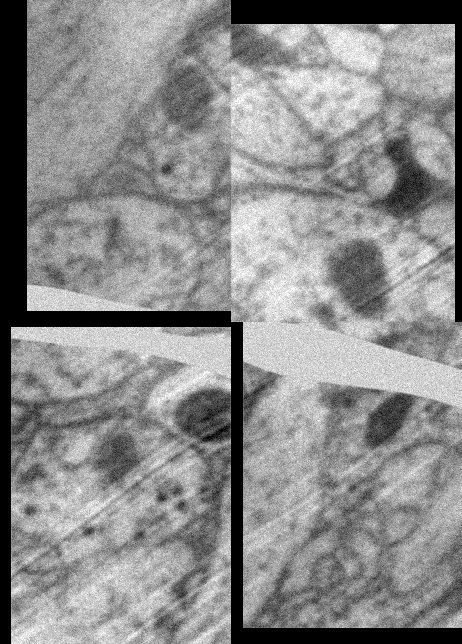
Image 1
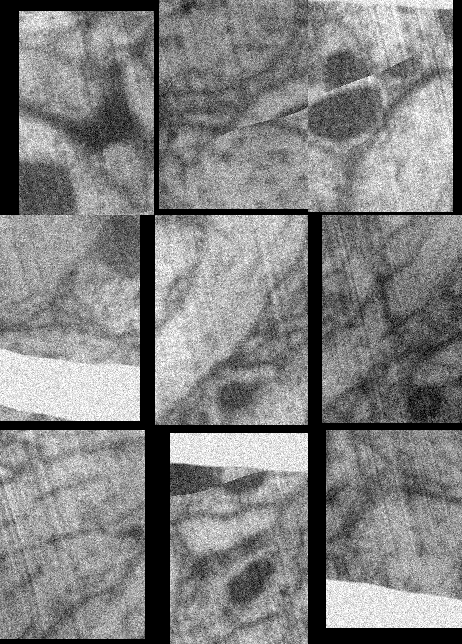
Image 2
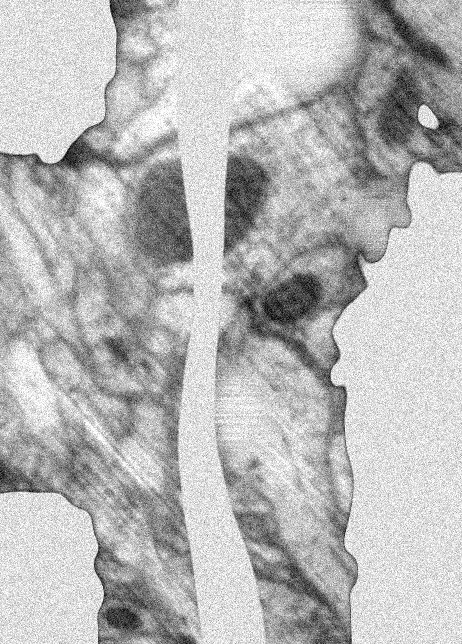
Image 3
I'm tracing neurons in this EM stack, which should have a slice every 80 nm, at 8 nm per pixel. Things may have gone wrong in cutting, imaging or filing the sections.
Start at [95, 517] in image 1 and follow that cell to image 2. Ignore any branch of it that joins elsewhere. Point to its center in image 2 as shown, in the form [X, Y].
[225, 174]

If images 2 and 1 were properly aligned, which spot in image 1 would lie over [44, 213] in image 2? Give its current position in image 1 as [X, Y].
[361, 274]

